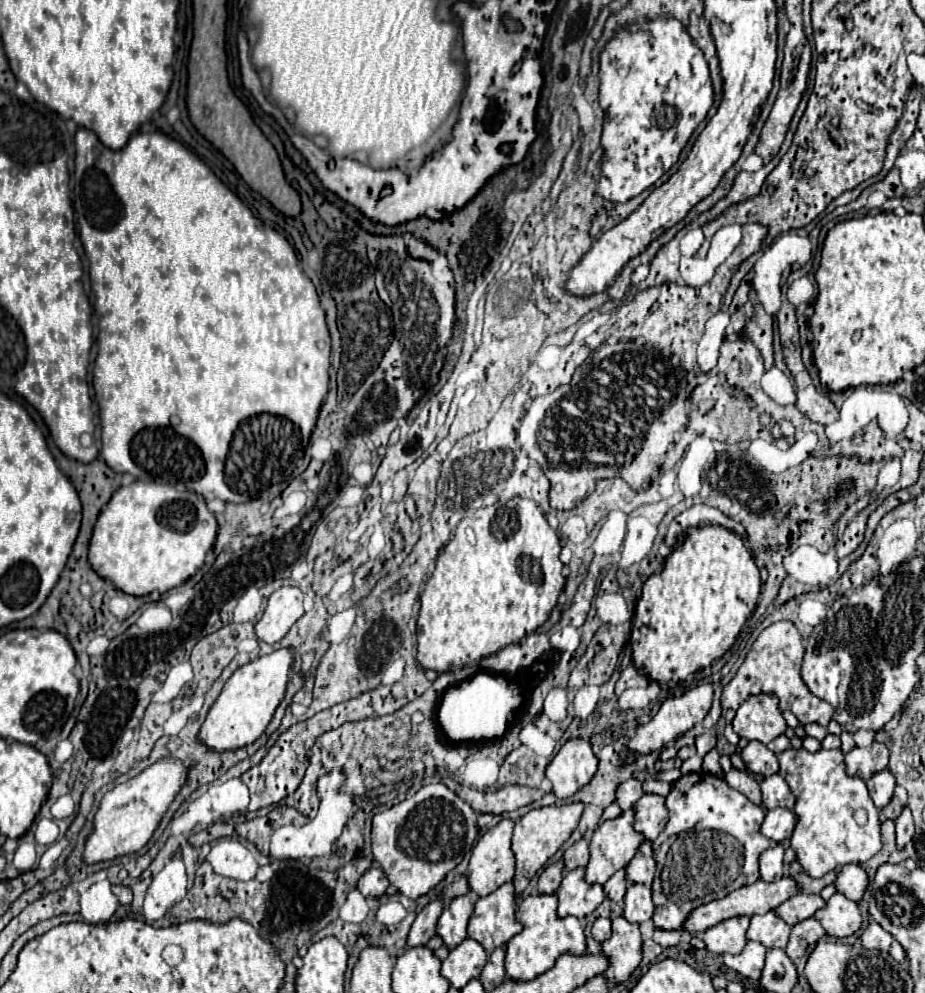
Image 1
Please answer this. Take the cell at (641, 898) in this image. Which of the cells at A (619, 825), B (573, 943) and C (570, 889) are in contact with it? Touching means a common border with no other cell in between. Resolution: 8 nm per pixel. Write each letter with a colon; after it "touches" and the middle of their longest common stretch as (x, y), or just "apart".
A: apart
B: apart
C: apart

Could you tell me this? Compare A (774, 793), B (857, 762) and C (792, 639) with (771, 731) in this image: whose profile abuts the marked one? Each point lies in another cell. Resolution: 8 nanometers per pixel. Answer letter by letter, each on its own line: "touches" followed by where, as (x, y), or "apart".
A: apart
B: apart
C: touches (761, 693)

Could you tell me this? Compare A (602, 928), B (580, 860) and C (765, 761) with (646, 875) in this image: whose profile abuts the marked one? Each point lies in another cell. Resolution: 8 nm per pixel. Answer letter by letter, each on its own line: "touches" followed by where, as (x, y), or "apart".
A: apart
B: apart
C: apart

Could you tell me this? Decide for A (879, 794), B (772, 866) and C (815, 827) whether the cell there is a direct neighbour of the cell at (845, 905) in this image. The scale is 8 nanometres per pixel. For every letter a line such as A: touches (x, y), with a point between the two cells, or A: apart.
A: apart
B: apart
C: apart

